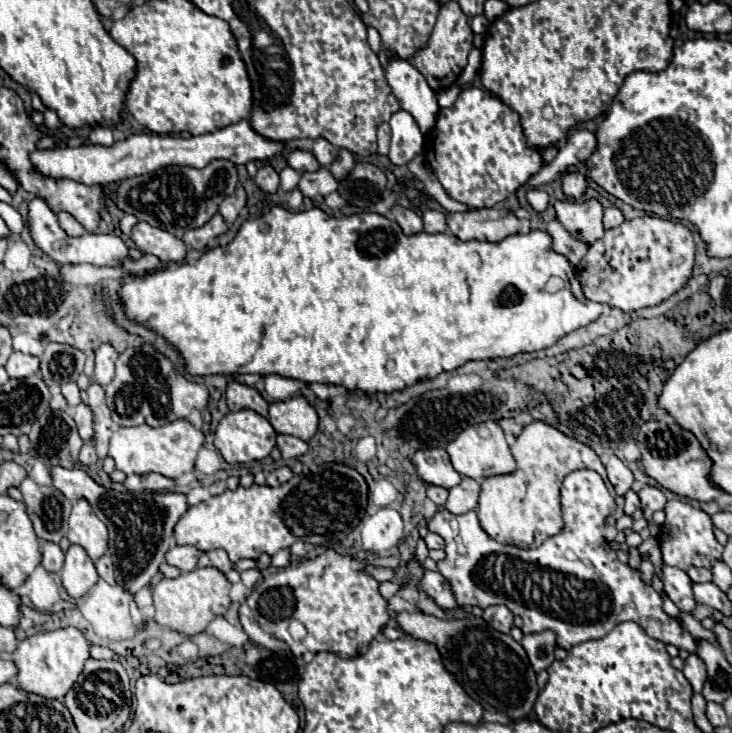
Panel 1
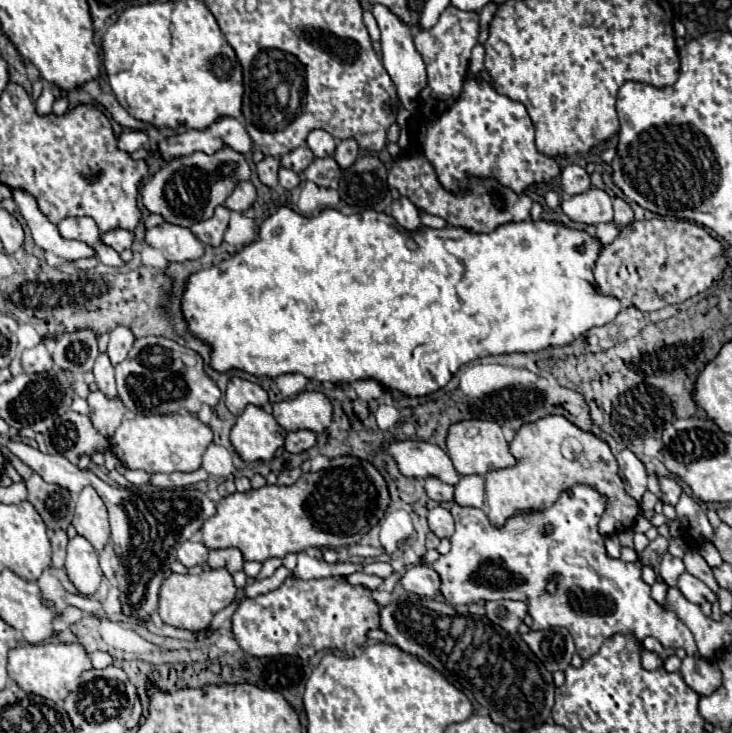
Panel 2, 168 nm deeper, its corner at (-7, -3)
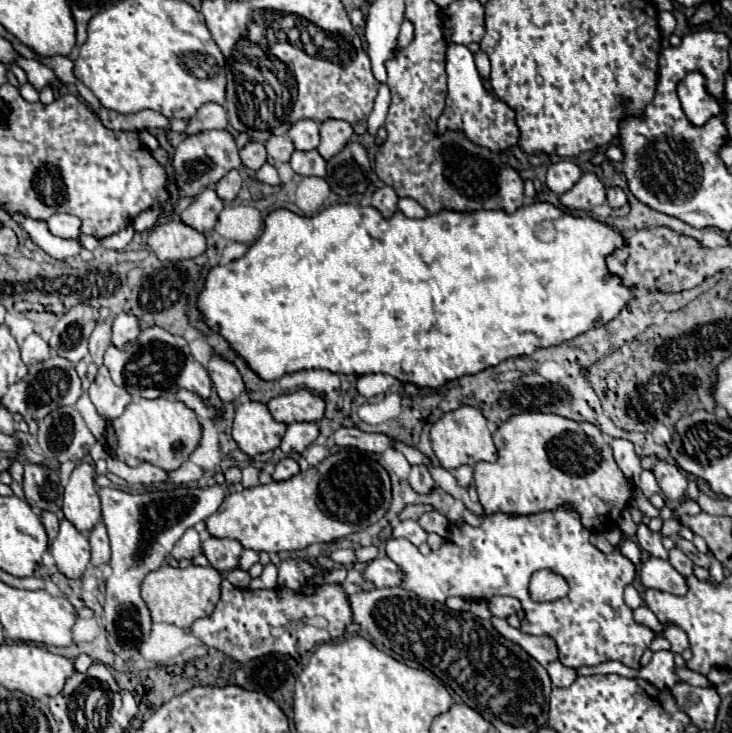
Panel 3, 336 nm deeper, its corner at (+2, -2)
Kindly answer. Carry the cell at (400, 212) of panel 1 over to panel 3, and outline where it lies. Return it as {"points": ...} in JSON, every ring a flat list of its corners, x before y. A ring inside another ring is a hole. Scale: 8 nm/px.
{"points":[[383,187,383,189,377,189,377,191,373,193,371,205,373,205,385,219,389,219,389,217,393,217,393,215,397,213,397,201,399,201,397,193,395,193,391,187]]}

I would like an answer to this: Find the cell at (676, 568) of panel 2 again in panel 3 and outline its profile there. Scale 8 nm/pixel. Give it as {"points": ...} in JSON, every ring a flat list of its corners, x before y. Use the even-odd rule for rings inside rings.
{"points":[[639,523,639,529,637,529,637,541,639,541,639,547,651,555,651,557,659,557,659,559,669,559,669,553,667,549,663,547,661,543,661,533,653,533,647,525]]}

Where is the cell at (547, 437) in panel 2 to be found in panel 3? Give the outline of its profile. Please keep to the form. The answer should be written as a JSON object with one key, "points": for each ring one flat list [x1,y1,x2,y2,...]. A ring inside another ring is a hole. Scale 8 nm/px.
{"points":[[521,413,507,419,493,433,493,441,499,451,499,459,495,463,477,463,473,471,479,503,487,515,497,511,529,515,571,503,581,513,583,527,593,533,603,533,621,521,621,513,631,499,631,483,625,483,625,477,613,459,611,447,605,443,595,425,577,423,553,413]]}

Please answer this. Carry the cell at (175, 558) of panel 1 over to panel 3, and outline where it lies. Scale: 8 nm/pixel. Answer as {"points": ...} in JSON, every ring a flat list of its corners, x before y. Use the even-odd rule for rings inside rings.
{"points":[[189,529,183,533,183,537,175,543,171,555,177,559,177,561,183,561,183,559,193,559,197,555,201,555,201,543,199,543,199,535,195,529]]}

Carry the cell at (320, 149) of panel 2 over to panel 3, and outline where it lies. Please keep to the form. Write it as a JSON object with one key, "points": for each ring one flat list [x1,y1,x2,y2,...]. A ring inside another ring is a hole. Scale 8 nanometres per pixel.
{"points":[[301,119,289,129,289,137,293,139,293,145,299,151,317,149,319,147,319,123,313,123,311,119]]}

